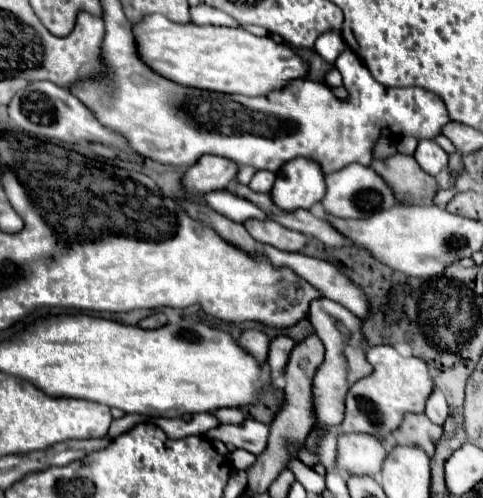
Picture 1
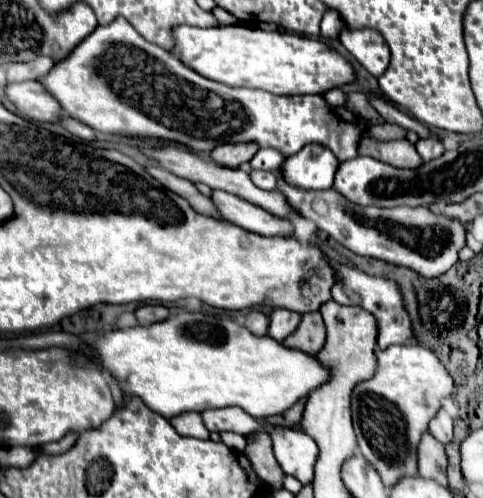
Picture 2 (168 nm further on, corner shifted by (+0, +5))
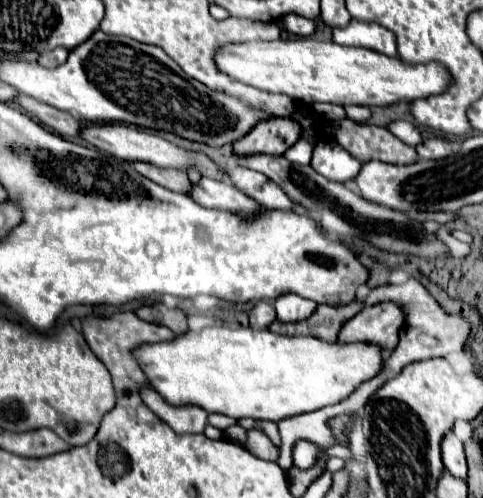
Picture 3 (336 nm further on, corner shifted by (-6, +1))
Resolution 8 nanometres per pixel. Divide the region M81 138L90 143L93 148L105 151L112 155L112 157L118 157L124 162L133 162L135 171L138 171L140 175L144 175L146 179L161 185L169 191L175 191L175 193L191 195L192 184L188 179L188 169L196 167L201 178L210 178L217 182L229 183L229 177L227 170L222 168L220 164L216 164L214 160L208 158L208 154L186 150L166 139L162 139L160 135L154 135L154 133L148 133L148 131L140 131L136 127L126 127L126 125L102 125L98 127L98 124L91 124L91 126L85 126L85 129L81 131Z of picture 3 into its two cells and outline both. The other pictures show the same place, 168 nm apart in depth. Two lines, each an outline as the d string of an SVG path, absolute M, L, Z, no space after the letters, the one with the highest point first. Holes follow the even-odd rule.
M98 124L86 125L85 129L81 131L81 138L90 143L93 148L105 151L112 157L118 157L124 162L151 163L153 166L176 170L181 172L181 174L188 174L188 169L196 167L201 178L210 178L217 182L229 183L227 170L208 158L208 154L186 150L174 145L174 143L170 143L170 141L166 141L166 139L162 139L160 135L154 135L154 133L148 133L148 131L140 131L136 127L126 127L126 125L102 125L102 127L98 127Z
M133 162L135 171L144 175L146 179L161 185L175 193L191 195L192 184L187 174L181 174L176 170L168 170L153 166L151 163Z

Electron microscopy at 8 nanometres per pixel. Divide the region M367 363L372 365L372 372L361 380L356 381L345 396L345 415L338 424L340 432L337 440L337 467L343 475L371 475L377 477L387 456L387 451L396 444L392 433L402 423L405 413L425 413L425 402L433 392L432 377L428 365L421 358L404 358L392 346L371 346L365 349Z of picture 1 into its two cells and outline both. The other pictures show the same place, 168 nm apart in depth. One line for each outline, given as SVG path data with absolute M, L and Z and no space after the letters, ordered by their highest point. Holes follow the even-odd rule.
M371 346L365 349L372 372L356 381L345 396L345 415L338 424L340 432L378 436L389 451L396 444L392 433L402 423L405 413L425 413L425 402L433 392L428 365L421 358L404 358L392 346Z
M342 433L337 438L337 470L343 476L377 477L387 456L383 440L363 433Z

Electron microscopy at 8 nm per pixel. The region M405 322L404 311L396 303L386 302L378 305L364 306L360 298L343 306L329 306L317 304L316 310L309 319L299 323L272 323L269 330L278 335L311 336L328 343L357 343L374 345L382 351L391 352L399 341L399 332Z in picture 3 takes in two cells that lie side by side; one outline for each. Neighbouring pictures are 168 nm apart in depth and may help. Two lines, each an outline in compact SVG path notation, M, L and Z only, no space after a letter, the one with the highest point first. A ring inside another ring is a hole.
M360 298L343 306L329 306L317 304L316 310L309 319L299 323L272 323L269 330L278 335L311 336L328 343L337 342L337 335L344 322L354 317L365 306Z
M396 303L365 306L343 323L337 335L337 343L374 345L382 351L391 352L399 341L399 332L404 322L404 311Z

